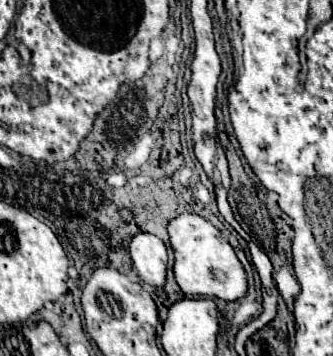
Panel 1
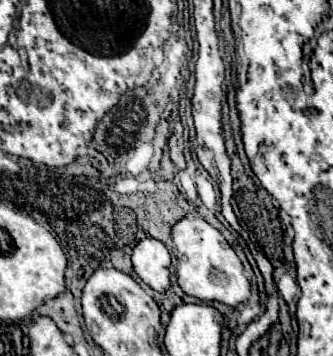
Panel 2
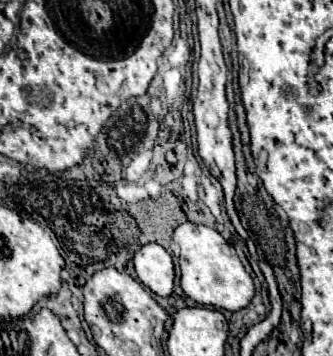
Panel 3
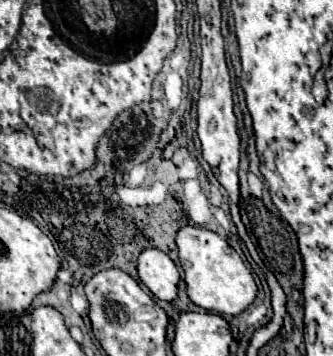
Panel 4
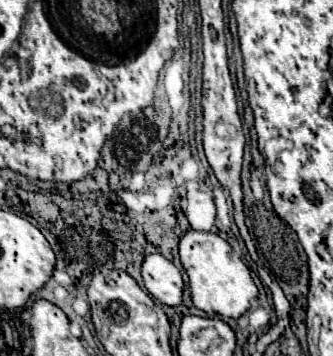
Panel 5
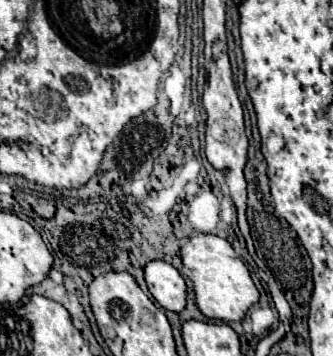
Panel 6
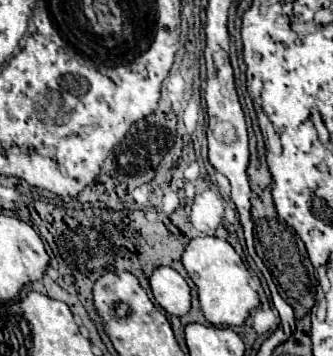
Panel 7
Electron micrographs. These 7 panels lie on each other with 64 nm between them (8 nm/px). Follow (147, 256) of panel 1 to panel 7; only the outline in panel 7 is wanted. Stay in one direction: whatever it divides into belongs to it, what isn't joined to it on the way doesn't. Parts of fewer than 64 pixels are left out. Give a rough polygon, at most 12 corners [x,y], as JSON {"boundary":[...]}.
{"boundary":[[158,266],[148,280],[168,314],[190,310],[190,286],[174,268]]}

